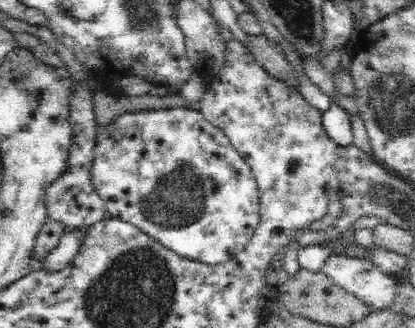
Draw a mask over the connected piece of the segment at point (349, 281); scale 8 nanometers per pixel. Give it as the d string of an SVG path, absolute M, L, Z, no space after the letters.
M333 254L324 262L322 272L327 274L334 284L341 286L346 292L356 295L366 305L370 305L371 310L379 311L390 307L397 293L396 280L366 257L354 258Z

